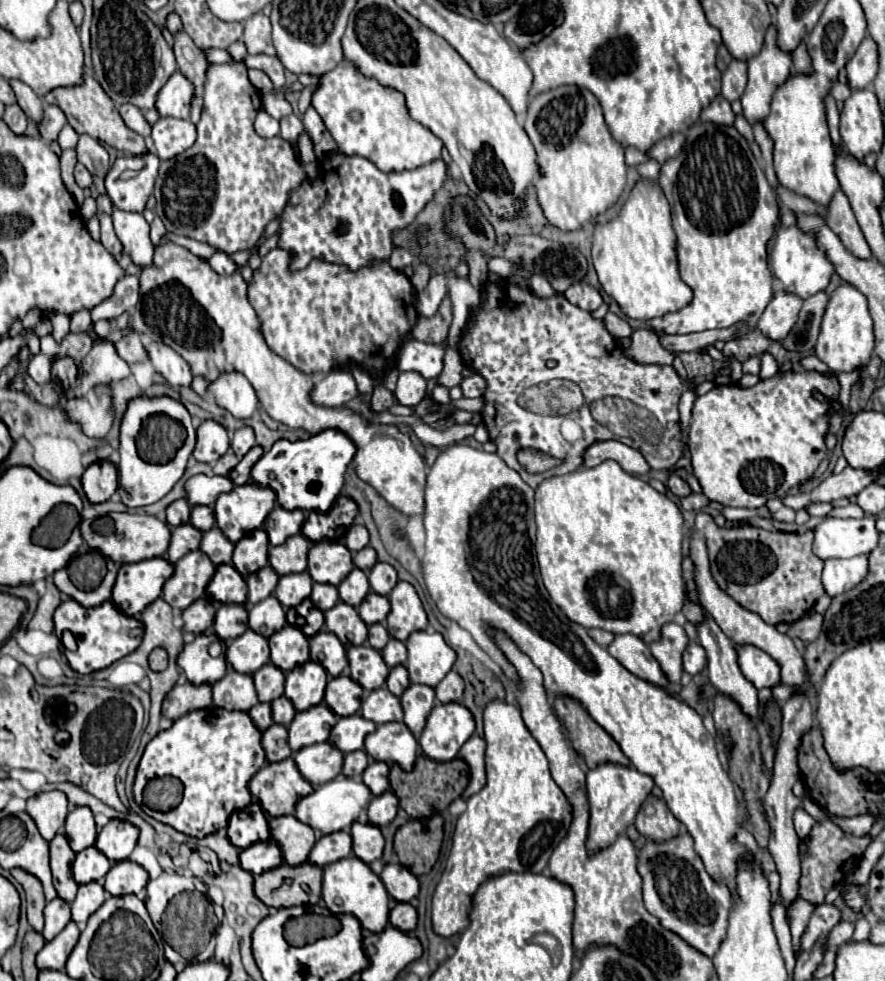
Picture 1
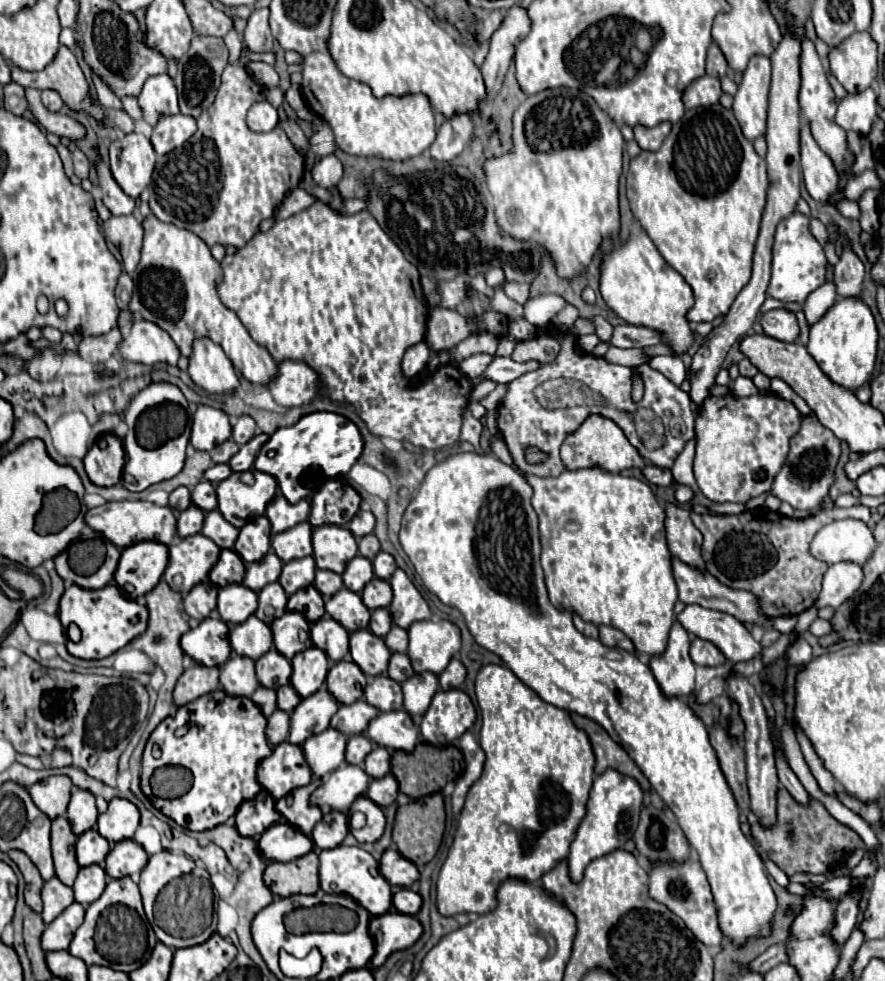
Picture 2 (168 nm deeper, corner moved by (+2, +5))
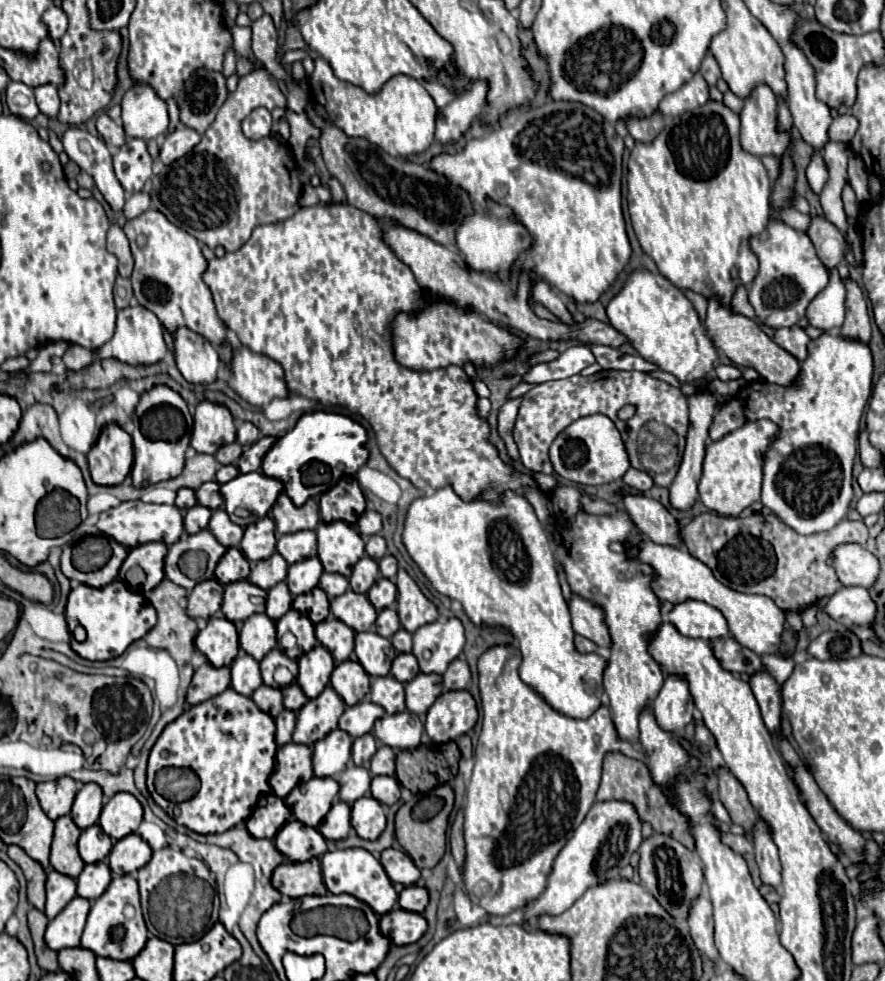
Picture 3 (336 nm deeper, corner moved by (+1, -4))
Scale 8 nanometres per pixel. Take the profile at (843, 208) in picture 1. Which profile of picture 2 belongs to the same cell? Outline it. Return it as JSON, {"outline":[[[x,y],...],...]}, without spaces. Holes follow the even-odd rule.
{"outline":[[[845,243],[843,255],[841,255],[839,263],[835,265],[835,285],[837,285],[839,299],[845,299],[845,297],[861,297],[863,275],[865,275],[863,263],[851,251],[849,243]]]}

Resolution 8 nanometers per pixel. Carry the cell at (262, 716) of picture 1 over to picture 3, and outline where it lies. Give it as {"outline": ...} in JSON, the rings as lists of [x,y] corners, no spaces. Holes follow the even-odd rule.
{"outline":[[[262,684],[254,692],[252,700],[256,702],[256,706],[260,710],[264,710],[266,714],[270,714],[272,718],[276,718],[276,714],[280,714],[284,710],[284,706],[282,706],[282,692],[278,688],[270,688],[270,686],[264,686]]]}

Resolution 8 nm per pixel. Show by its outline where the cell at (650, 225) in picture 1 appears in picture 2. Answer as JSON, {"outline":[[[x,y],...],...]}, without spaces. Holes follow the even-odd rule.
{"outline":[[[647,233],[631,235],[629,241],[609,251],[601,265],[601,295],[611,311],[629,325],[641,325],[661,333],[663,343],[683,355],[695,341],[687,311],[693,307],[693,293],[685,279],[663,259]]]}

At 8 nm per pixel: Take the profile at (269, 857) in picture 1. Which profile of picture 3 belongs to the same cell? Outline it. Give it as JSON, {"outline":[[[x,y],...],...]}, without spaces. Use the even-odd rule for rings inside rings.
{"outline":[[[298,820],[286,822],[276,834],[274,844],[288,862],[306,862],[310,858],[320,858],[326,852],[326,840],[322,834]]]}

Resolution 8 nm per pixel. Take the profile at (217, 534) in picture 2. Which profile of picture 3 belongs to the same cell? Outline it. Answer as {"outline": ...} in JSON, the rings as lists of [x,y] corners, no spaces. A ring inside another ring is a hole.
{"outline":[[[218,508],[218,510],[212,512],[208,530],[210,530],[210,532],[214,534],[214,538],[216,538],[222,546],[226,546],[226,548],[238,548],[238,546],[240,546],[240,540],[242,540],[242,536],[244,536],[244,530],[242,530],[238,524],[234,524],[222,508]]]}

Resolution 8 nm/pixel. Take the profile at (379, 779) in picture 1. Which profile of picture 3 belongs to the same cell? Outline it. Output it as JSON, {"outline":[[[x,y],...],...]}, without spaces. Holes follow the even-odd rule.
{"outline":[[[380,746],[370,760],[372,776],[394,776],[394,750],[388,746]]]}

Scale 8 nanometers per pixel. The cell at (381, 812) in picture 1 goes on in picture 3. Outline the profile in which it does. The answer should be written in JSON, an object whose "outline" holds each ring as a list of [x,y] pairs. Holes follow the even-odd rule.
{"outline":[[[394,776],[372,778],[372,798],[376,798],[380,804],[392,806],[400,800],[400,784]]]}

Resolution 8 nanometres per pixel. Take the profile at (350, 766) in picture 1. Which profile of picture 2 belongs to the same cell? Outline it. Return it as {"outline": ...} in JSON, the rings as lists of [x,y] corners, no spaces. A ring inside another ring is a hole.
{"outline":[[[355,735],[355,737],[349,737],[349,741],[347,741],[345,757],[353,765],[363,765],[363,759],[367,757],[367,753],[371,749],[373,749],[373,743],[365,735]]]}

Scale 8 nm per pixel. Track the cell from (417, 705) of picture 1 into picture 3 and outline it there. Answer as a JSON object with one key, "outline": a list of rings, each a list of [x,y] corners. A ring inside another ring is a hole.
{"outline":[[[418,674],[406,686],[406,708],[412,714],[426,714],[434,700],[442,694],[442,676],[438,674]]]}

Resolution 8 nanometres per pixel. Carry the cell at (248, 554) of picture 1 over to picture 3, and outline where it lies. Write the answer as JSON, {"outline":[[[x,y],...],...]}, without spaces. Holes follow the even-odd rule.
{"outline":[[[266,516],[260,522],[252,522],[244,532],[240,550],[250,562],[270,558],[276,552],[276,528],[272,518]]]}

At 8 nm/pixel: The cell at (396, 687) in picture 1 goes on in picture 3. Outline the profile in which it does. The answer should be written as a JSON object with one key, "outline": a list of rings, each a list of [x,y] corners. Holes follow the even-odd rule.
{"outline":[[[398,654],[392,662],[392,676],[396,680],[400,680],[402,684],[410,682],[412,678],[416,678],[416,674],[420,674],[418,662],[412,654]]]}

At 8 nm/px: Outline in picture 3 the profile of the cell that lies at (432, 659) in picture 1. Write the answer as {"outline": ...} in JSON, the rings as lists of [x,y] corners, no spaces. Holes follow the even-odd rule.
{"outline":[[[458,618],[432,622],[412,634],[412,654],[422,674],[444,674],[448,664],[458,658],[464,648],[464,628]]]}

